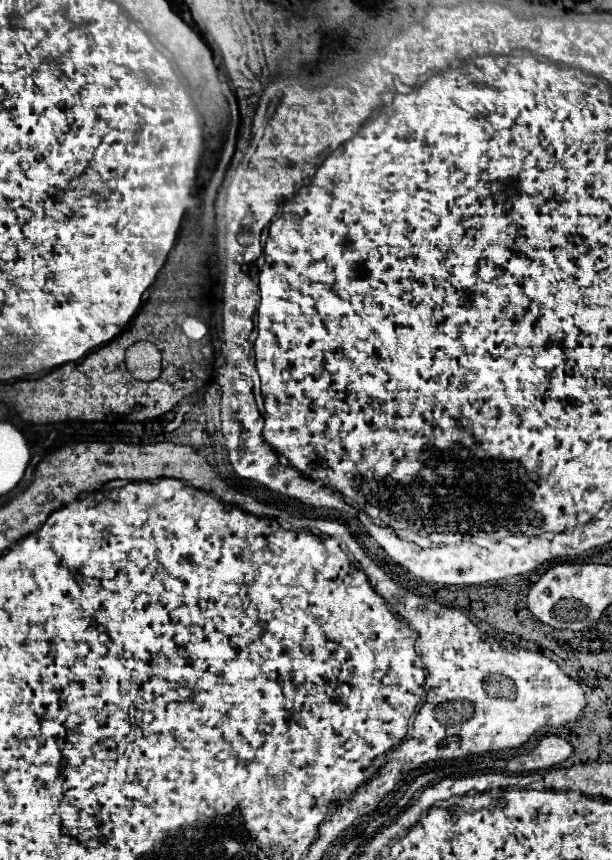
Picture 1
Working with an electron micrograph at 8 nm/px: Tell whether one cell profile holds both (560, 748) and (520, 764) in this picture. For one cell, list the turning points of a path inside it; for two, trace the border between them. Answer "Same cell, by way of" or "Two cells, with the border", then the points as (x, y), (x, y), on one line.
Same cell, by way of (534, 753)

